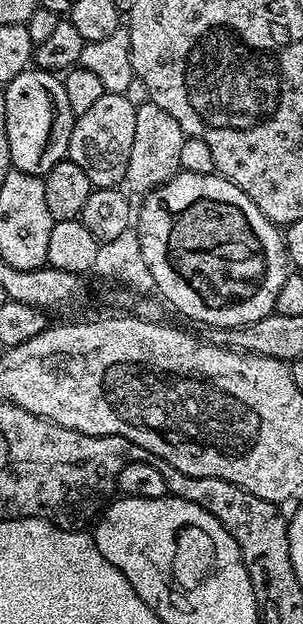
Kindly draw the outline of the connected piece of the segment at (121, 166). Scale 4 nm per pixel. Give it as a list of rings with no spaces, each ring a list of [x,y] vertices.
[[[104,91],[90,110],[77,115],[72,121],[67,159],[82,166],[82,171],[86,174],[86,178],[90,178],[93,188],[114,188],[125,183],[130,162],[130,146],[134,146],[134,118],[136,117],[136,104],[128,101],[128,98],[122,92]]]

